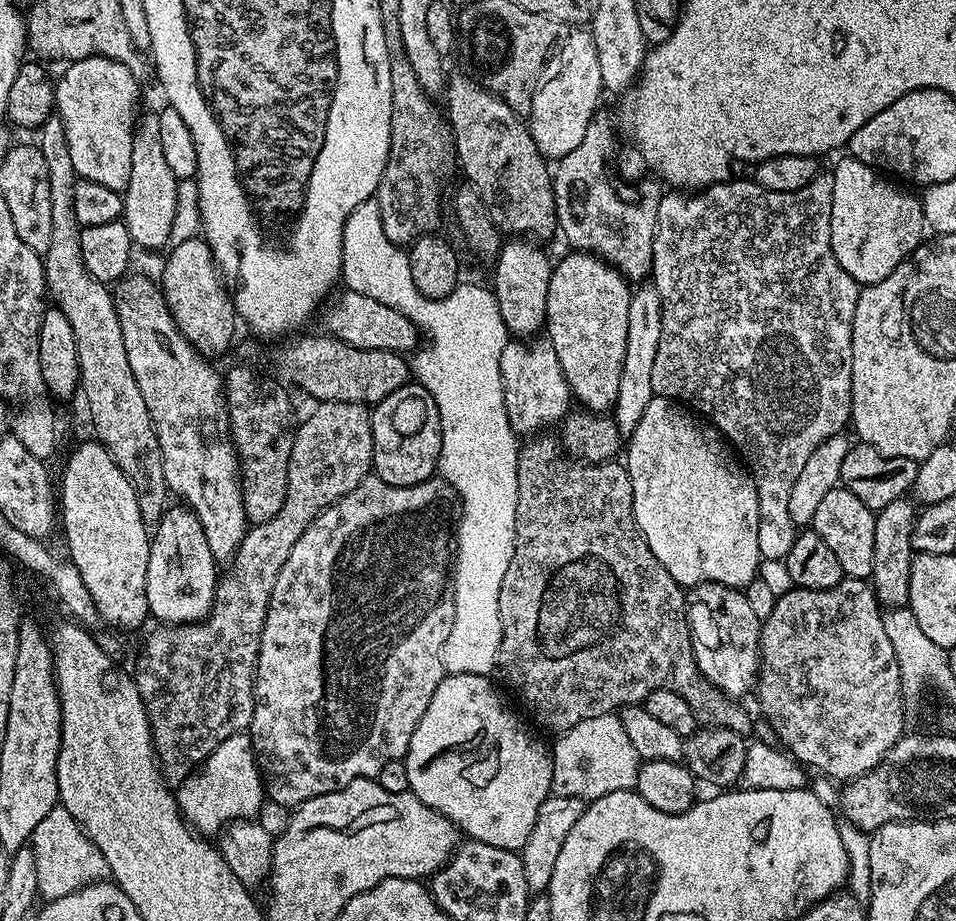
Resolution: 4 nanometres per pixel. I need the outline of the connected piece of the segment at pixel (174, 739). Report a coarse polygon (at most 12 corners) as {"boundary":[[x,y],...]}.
{"boundary":[[369,405],[292,438],[286,502],[251,525],[195,624],[156,626],[134,679],[175,786],[254,714],[278,570],[372,472]]}

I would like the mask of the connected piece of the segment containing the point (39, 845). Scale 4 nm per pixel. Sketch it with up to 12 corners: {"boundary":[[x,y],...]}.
{"boundary":[[59,804],[30,847],[45,901],[111,875]]}

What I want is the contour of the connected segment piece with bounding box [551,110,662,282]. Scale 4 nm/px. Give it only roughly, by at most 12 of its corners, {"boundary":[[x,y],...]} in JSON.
{"boundary":[[597,111],[551,175],[556,227],[629,282],[652,275],[659,183],[616,173]]}

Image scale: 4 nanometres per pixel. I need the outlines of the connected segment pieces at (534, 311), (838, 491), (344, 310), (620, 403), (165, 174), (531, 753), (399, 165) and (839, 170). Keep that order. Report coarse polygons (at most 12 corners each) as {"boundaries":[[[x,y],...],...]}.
{"boundaries":[[[528,238],[496,253],[490,291],[509,333],[545,327],[553,261]],[[850,490],[825,494],[810,525],[845,577],[874,570],[876,512]],[[347,290],[329,307],[327,335],[362,350],[408,354],[406,314]],[[637,287],[614,419],[632,435],[654,393],[650,377],[662,310],[656,289]],[[155,111],[132,133],[124,225],[133,245],[172,240],[178,181]],[[445,675],[408,791],[468,840],[519,852],[552,749],[492,682]],[[391,53],[392,129],[376,187],[386,238],[440,224],[452,128]],[[851,158],[834,178],[830,246],[857,284],[925,239],[924,206]]]}

